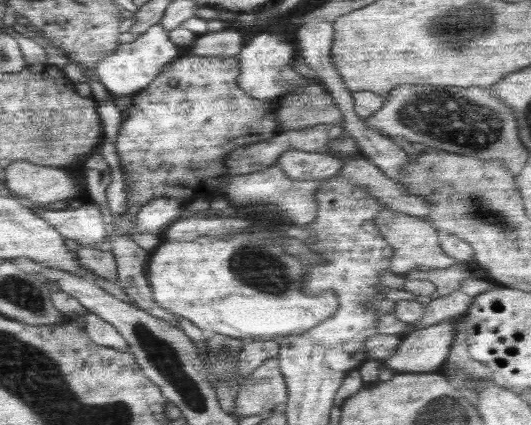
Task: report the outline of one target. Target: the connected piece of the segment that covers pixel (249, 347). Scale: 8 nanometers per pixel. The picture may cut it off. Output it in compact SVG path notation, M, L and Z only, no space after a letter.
M271 339L270 341L247 341L237 356L240 365L240 378L249 376L258 366L266 363L266 360L277 357L278 352L278 339Z

